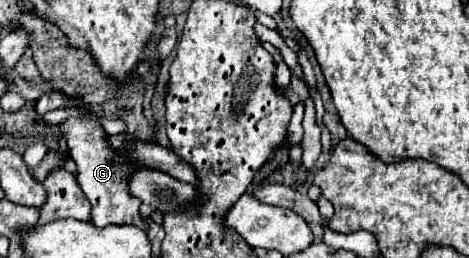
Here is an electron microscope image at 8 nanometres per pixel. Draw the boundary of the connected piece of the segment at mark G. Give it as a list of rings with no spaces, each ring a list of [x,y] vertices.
[[[82,111],[82,113],[86,113],[88,119],[68,117],[62,123],[62,133],[68,141],[70,157],[78,165],[78,183],[92,207],[90,223],[94,223],[96,227],[106,227],[106,225],[136,225],[138,227],[140,201],[128,195],[128,175],[132,173],[130,159],[126,159],[126,155],[108,147],[106,133],[98,123],[96,113],[92,111]]]

